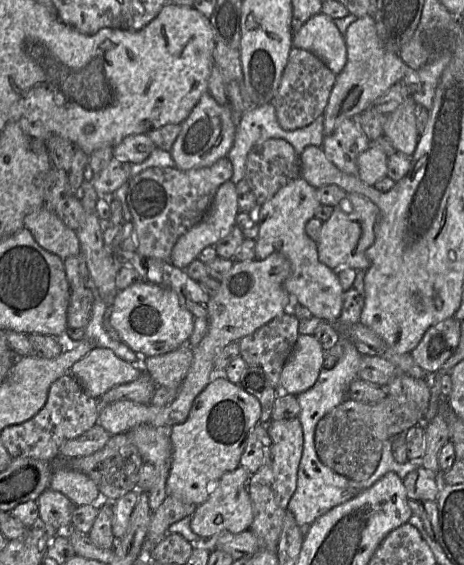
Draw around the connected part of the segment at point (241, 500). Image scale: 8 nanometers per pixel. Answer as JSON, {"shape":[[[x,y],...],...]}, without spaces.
{"shape":[[[241,466],[225,473],[211,488],[208,499],[195,510],[190,523],[192,531],[201,538],[210,538],[222,532],[240,533],[248,530],[253,521],[252,502],[248,492],[251,475]]]}

